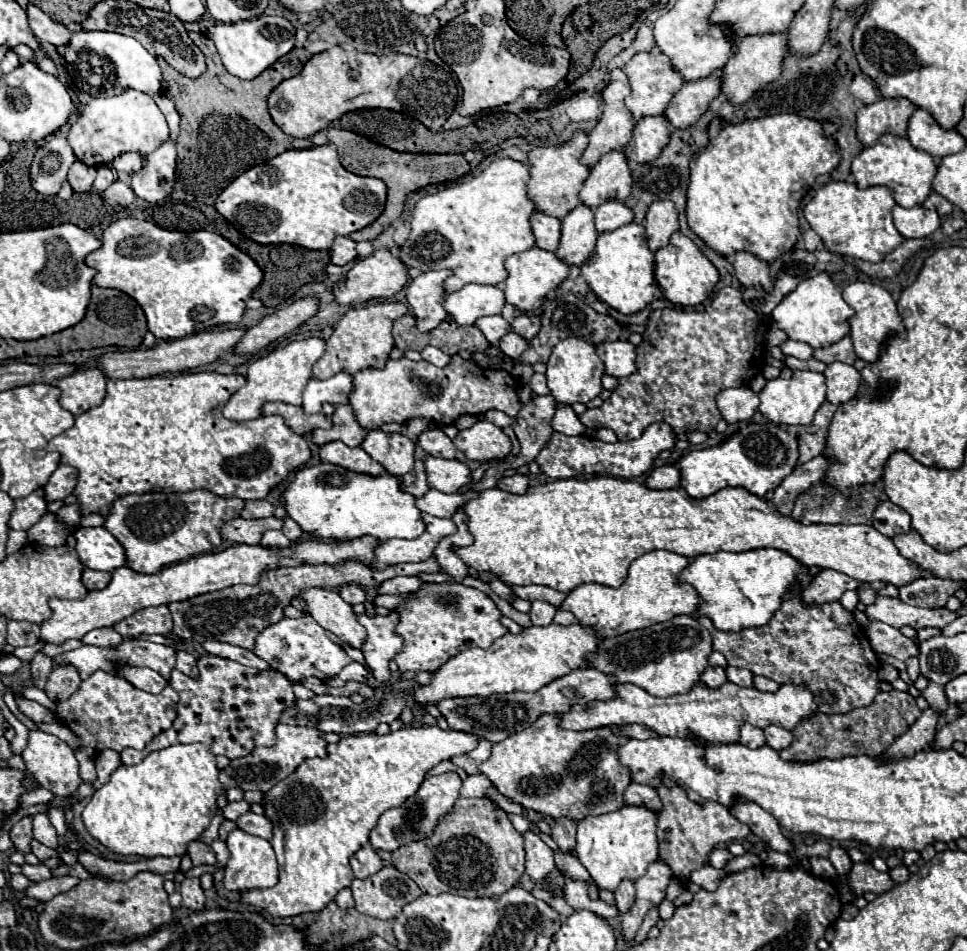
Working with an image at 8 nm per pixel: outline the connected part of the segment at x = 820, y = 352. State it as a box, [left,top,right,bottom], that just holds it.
[813,337,857,365]

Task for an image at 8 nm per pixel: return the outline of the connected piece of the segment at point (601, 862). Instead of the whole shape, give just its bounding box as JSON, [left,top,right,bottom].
[575,805,659,891]

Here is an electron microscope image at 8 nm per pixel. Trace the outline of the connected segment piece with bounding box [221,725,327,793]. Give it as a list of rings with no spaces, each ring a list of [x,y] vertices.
[[[277,725],[277,743],[273,747],[257,747],[247,757],[233,759],[227,769],[221,769],[221,783],[225,789],[239,787],[243,791],[263,791],[267,793],[277,781],[283,781],[301,765],[301,761],[311,757],[327,757],[327,741],[321,729],[309,729],[299,725]]]

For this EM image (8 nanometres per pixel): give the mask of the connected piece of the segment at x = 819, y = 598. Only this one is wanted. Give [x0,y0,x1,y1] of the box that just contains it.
[801,569,863,603]

